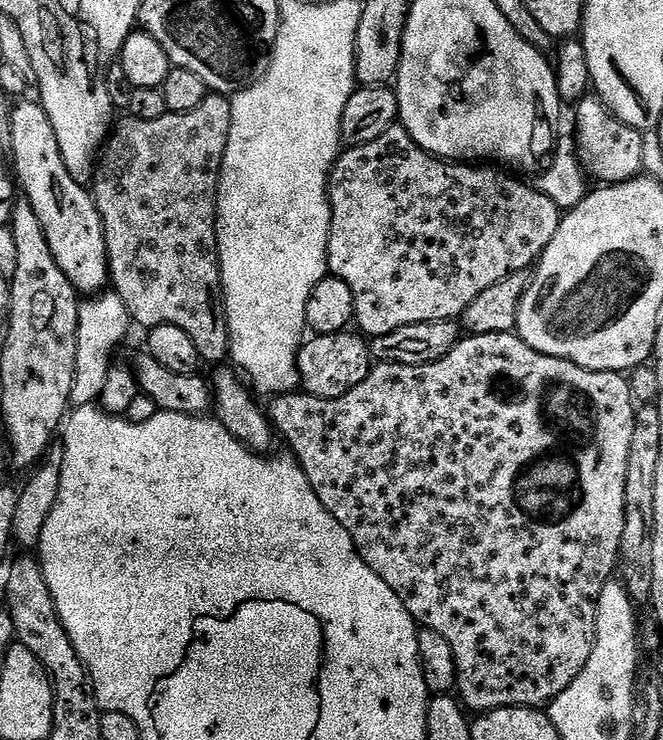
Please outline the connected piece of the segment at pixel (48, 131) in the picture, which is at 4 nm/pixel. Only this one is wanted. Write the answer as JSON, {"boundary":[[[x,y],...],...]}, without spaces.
{"boundary":[[[21,99],[17,103],[21,104],[10,112],[11,163],[18,173],[23,191],[24,188],[28,191],[26,199],[32,205],[34,214],[38,214],[38,222],[46,234],[46,242],[50,242],[50,250],[66,278],[76,287],[77,293],[99,293],[110,284],[108,251],[100,211],[96,208],[91,191],[72,177],[62,156],[50,114],[43,104],[35,99],[28,99]]]}

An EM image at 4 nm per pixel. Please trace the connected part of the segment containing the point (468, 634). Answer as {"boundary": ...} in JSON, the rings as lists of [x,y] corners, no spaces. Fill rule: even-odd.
{"boundary":[[[499,332],[498,334],[482,334],[481,336],[469,335],[467,338],[461,339],[460,343],[450,350],[448,356],[435,360],[432,364],[406,366],[405,364],[390,364],[387,362],[377,363],[366,379],[358,386],[354,386],[354,390],[342,394],[342,398],[327,400],[297,390],[277,395],[273,399],[276,401],[272,404],[272,412],[270,408],[270,419],[277,433],[283,439],[284,436],[288,439],[289,446],[293,448],[291,451],[294,453],[295,459],[300,467],[304,469],[304,473],[306,473],[309,480],[312,481],[312,489],[318,494],[322,506],[326,506],[328,512],[334,514],[336,521],[347,530],[354,546],[360,551],[361,558],[374,570],[374,574],[382,577],[395,590],[398,598],[406,606],[406,610],[412,615],[412,619],[416,621],[417,625],[442,634],[442,638],[446,638],[446,642],[450,642],[456,659],[455,691],[458,693],[463,707],[473,713],[493,712],[496,708],[535,708],[540,710],[551,705],[552,699],[558,694],[562,694],[562,690],[566,690],[566,686],[570,686],[574,682],[574,678],[578,678],[578,674],[582,674],[582,666],[586,666],[586,662],[592,653],[592,647],[596,645],[596,610],[602,590],[613,579],[612,571],[615,570],[620,556],[622,557],[624,527],[628,525],[626,509],[629,507],[630,501],[626,490],[626,474],[632,457],[634,422],[636,421],[638,408],[637,405],[632,405],[632,388],[624,380],[627,379],[621,373],[591,372],[569,360],[559,360],[534,350],[526,341],[520,339],[519,335],[512,332]]]}

